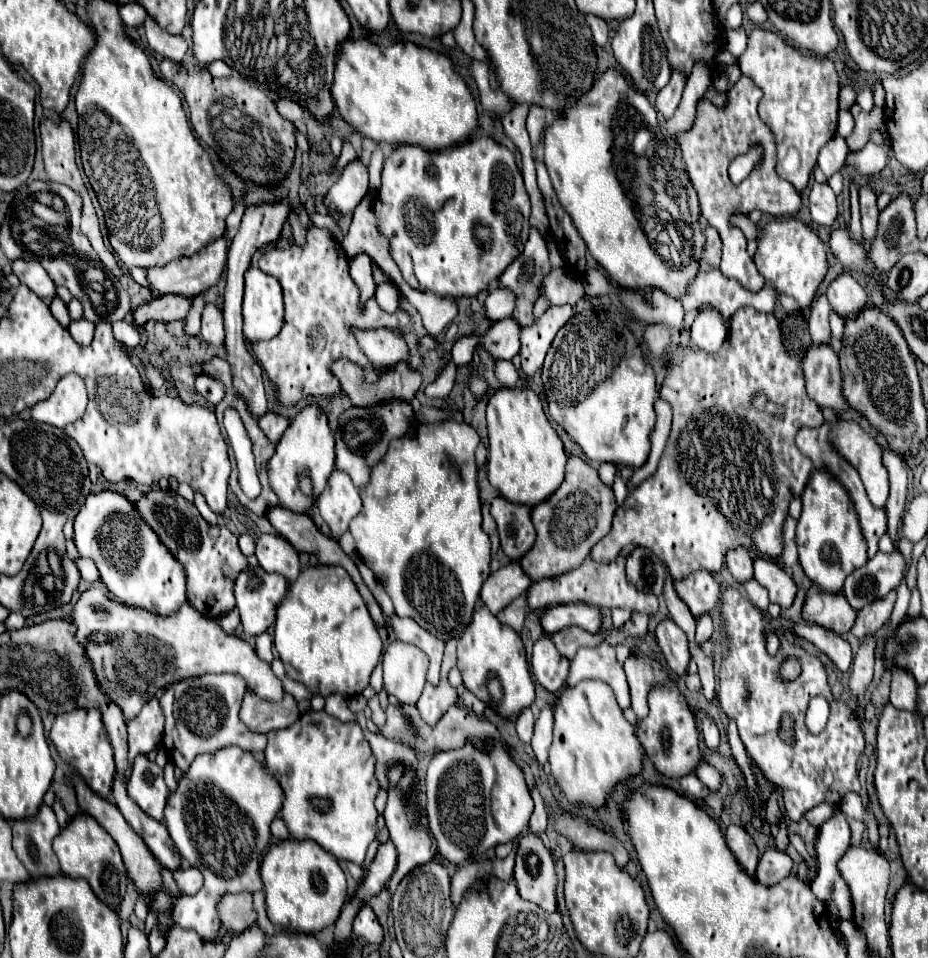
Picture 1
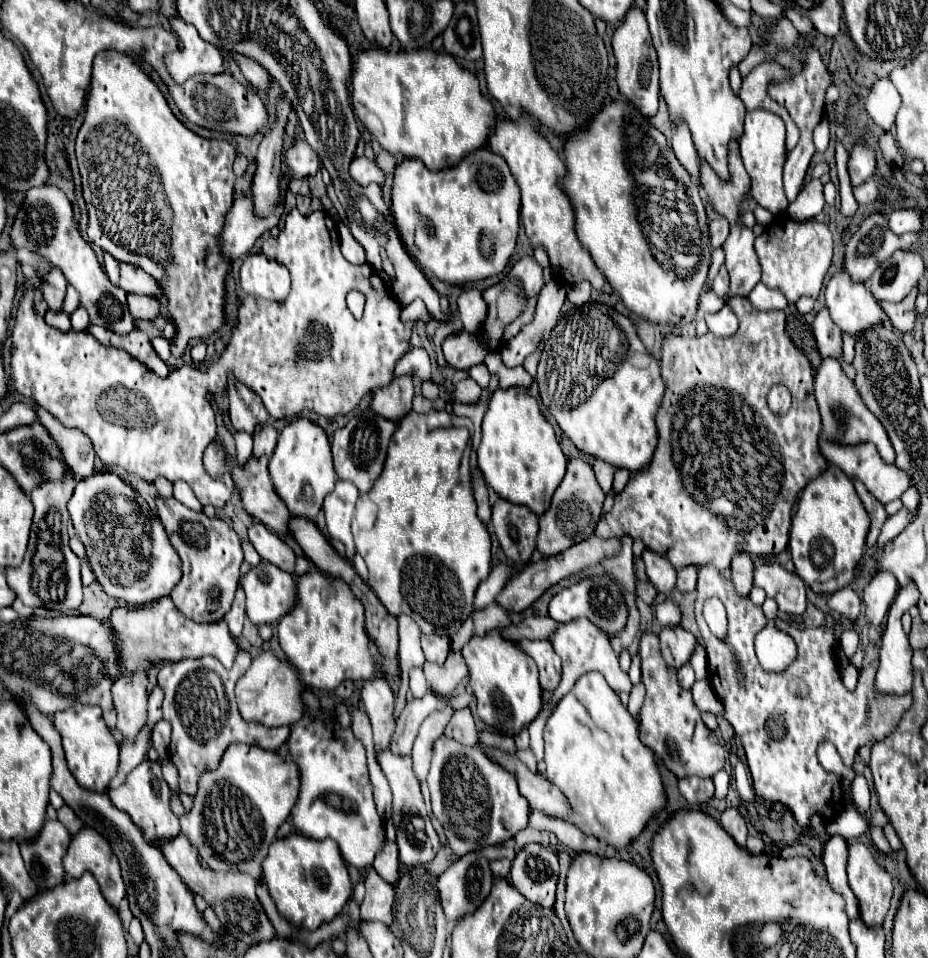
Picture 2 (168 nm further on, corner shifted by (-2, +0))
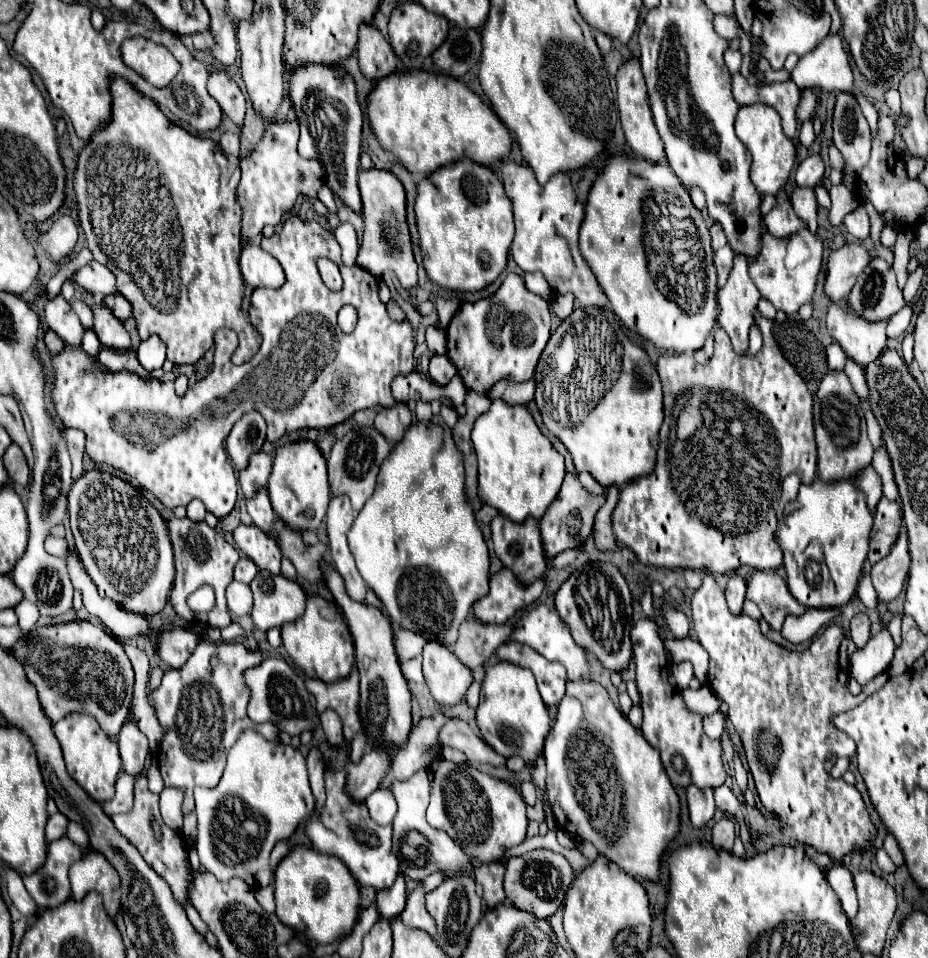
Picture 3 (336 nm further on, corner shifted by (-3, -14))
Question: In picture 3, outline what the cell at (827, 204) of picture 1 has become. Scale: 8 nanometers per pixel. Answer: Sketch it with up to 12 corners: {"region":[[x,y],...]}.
{"region":[[795,188],[791,202],[797,218],[817,232],[819,204],[811,188]]}

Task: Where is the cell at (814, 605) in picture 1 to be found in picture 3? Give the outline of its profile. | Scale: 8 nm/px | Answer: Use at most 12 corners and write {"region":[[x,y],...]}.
{"region":[[865,614],[851,618],[851,638],[857,648],[869,640],[869,618]]}

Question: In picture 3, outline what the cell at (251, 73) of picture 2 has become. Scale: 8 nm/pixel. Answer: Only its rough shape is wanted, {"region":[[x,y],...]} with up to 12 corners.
{"region":[[208,32],[191,36],[198,51],[210,50],[214,39]]}

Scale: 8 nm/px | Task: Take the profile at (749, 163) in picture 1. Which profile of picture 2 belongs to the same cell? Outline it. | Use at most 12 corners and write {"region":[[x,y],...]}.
{"region":[[748,110],[740,156],[750,196],[772,216],[782,188],[786,130],[768,110]]}

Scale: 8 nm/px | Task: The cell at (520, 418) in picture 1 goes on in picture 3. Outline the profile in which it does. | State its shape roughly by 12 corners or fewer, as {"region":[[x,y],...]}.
{"region":[[525,406],[477,418],[479,496],[513,522],[541,520],[563,456]]}

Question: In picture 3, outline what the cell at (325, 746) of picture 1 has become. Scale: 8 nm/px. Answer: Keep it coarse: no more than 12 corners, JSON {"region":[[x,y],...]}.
{"region":[[325,770],[323,810],[305,824],[319,852],[361,886],[399,872],[391,826],[349,796],[345,770]]}

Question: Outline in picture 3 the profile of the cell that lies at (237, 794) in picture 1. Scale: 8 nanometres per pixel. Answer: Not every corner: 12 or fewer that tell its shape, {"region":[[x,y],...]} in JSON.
{"region":[[257,732],[197,788],[195,850],[221,882],[273,880],[313,812],[305,758]]}

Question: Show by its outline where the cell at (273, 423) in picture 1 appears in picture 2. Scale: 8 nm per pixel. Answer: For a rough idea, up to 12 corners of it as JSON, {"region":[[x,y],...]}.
{"region":[[258,426],[254,458],[272,456],[278,440],[276,428]]}

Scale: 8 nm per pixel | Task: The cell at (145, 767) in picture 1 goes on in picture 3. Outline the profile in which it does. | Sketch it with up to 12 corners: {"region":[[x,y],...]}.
{"region":[[147,778],[115,828],[187,904],[187,848],[159,812]]}

